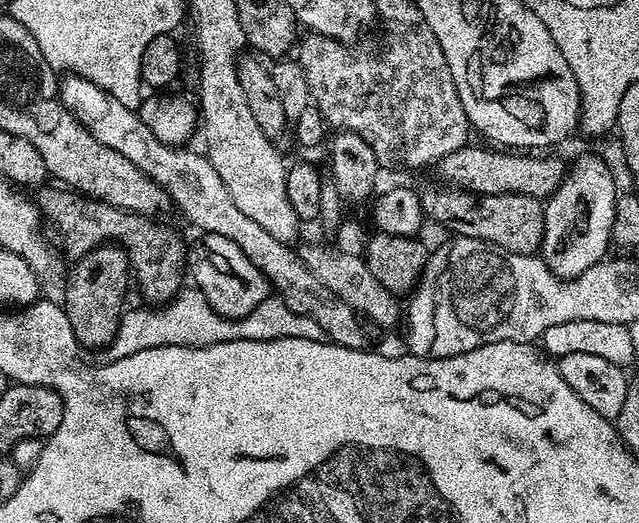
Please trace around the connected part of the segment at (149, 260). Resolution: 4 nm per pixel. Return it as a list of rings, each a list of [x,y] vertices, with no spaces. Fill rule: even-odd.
[[[43,186],[39,190],[43,191],[36,196],[36,203],[43,216],[58,226],[58,235],[63,243],[61,246],[64,251],[66,246],[65,254],[70,254],[71,260],[81,259],[94,247],[120,245],[130,262],[133,282],[136,287],[138,283],[147,304],[168,303],[183,290],[182,275],[184,279],[188,271],[188,243],[178,236],[176,228],[169,227],[166,223],[158,223],[162,221],[149,215],[121,211],[119,207],[102,203],[98,199],[50,186]]]

